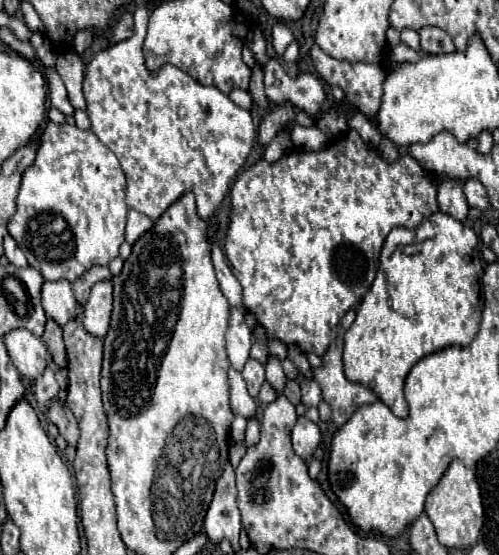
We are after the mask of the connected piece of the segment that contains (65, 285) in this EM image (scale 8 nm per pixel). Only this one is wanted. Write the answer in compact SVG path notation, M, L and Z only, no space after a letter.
M67 279L45 281L41 289L41 303L45 315L57 321L61 327L65 327L67 321L77 317L77 301L73 297L73 289Z

